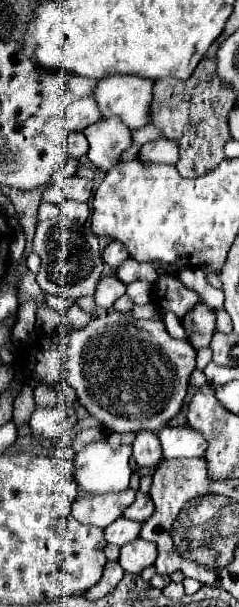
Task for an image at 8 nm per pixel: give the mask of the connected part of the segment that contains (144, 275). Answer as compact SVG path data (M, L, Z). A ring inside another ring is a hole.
M128 258L124 260L118 268L116 268L116 276L124 282L124 284L130 284L134 280L148 280L148 282L156 282L158 278L158 272L152 264L148 262L138 262L134 258Z

